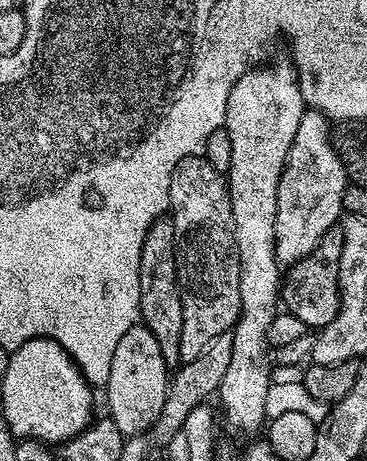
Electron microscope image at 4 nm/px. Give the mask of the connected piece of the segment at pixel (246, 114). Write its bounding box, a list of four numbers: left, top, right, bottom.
[216,64,307,434]

